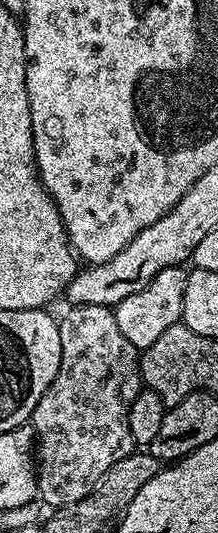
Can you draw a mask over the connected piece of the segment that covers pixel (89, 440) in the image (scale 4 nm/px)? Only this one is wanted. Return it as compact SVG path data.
M94 304L72 306L64 315L59 315L58 321L62 360L50 388L46 388L42 400L38 400L30 419L34 431L34 454L38 459L36 489L39 501L48 508L69 506L82 500L113 464L133 453L128 413L130 404L134 404L134 396L142 388L138 351L126 336L122 336L116 315L109 307Z

